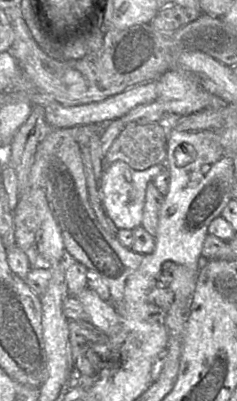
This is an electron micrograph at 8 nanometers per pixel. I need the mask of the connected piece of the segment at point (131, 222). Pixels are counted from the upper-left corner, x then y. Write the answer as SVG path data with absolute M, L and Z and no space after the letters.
M117 160L110 164L100 179L100 199L106 214L118 229L131 229L142 225L147 184L166 167L166 163L135 170L127 163Z

